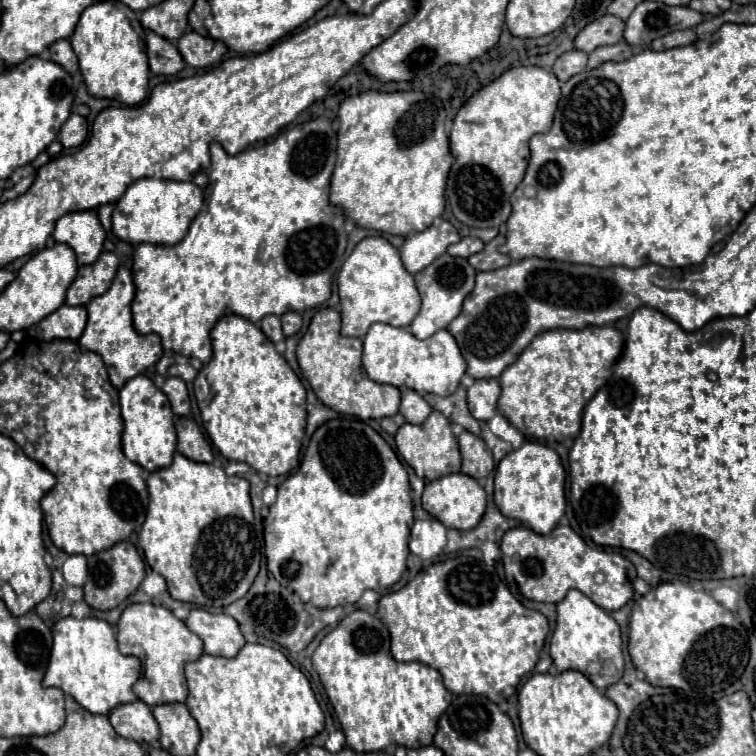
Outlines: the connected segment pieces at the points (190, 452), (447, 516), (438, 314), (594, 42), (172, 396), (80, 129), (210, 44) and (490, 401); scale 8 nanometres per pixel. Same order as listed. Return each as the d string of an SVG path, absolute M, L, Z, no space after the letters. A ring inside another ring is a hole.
M176 418L176 432L178 432L178 452L194 462L210 464L214 460L212 448L206 442L204 434L190 418Z
M448 474L434 482L428 482L422 494L422 506L434 518L438 518L446 528L454 530L472 530L482 520L486 512L486 492L484 488L470 476L464 474Z
M442 254L428 268L418 272L414 276L414 280L416 280L416 288L422 296L422 308L420 308L418 316L414 318L414 322L410 324L412 334L420 340L426 340L434 332L446 328L460 314L464 298L474 290L474 276L476 276L476 270L468 264L468 260L454 258L450 254Z
M604 14L600 16L600 20L594 20L576 36L574 46L576 50L582 50L588 54L598 46L618 44L622 40L622 32L624 32L624 22L616 16Z
M166 378L164 388L162 388L172 404L172 410L176 416L188 416L190 412L190 398L188 398L188 390L182 378Z
M72 114L66 122L64 128L60 130L60 142L64 148L76 148L80 146L88 136L88 124L86 118L82 118L80 114Z
M188 30L180 40L178 40L178 50L184 58L186 64L192 68L208 68L214 66L222 60L222 54L226 52L226 46L220 40L204 38L198 32Z
M476 380L468 388L468 408L476 420L490 420L496 416L496 402L500 398L500 382L492 380Z

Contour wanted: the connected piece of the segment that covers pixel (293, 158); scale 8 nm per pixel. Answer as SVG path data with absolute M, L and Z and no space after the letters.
M326 118L310 120L302 126L294 126L282 134L278 134L272 142L266 142L256 148L248 148L236 156L228 156L224 148L218 142L210 144L212 169L209 173L208 186L204 188L204 206L200 214L192 220L190 230L182 242L176 246L156 246L156 244L140 244L134 252L134 264L132 264L132 278L136 286L136 296L132 302L132 314L134 314L134 328L138 334L158 334L162 348L178 352L188 358L198 358L202 364L206 364L212 356L212 344L210 344L210 330L212 326L228 314L238 314L254 324L258 324L264 316L274 314L282 316L286 312L304 312L310 308L316 308L324 304L332 294L332 278L336 270L340 268L344 260L346 250L346 232L344 232L344 214L342 210L330 206L328 202L328 190L330 190L330 176L334 170L336 160L336 132L332 128L332 122Z

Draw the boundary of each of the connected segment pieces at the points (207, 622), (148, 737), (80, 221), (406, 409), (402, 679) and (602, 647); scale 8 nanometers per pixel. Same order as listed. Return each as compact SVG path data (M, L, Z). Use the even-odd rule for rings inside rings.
M204 608L190 610L186 626L204 642L204 654L234 658L246 644L238 622L228 614L214 614Z
M140 700L114 708L108 718L122 738L150 744L160 736L160 728L152 716L152 710Z
M84 210L84 212L70 212L62 216L56 222L52 238L54 242L68 244L76 254L76 262L84 266L96 262L96 258L102 252L106 234L96 212Z
M402 388L402 402L400 402L400 414L406 418L410 424L422 424L430 416L432 408L428 402L414 390Z
M354 610L326 634L312 656L312 664L342 724L346 744L354 752L384 752L390 744L430 746L438 718L452 700L440 672L420 662L396 662L392 658L386 626L364 610Z
M570 590L566 598L558 604L558 620L550 640L550 656L554 660L554 666L560 668L558 672L578 670L598 690L616 684L624 674L620 626L608 612L592 604L592 600L588 600L588 596L578 590Z

